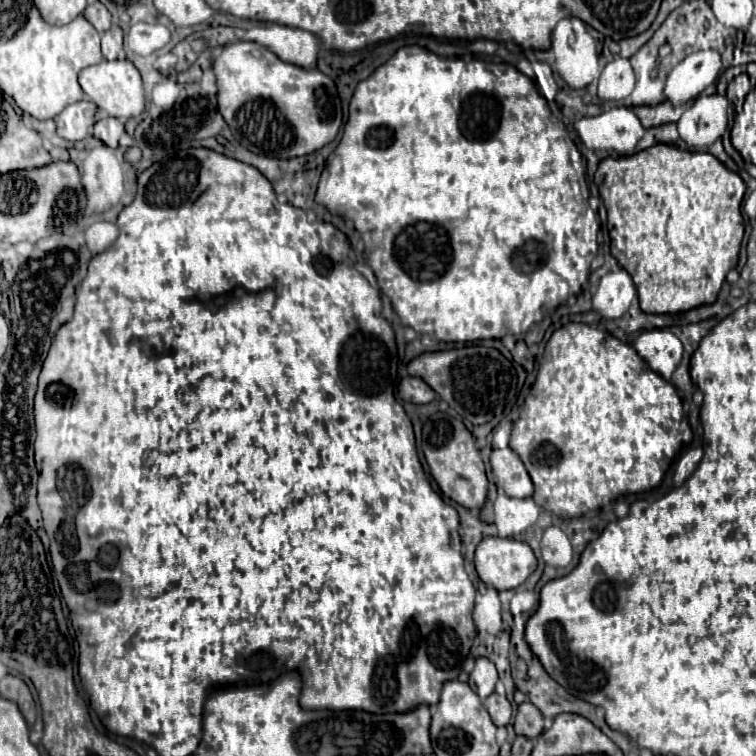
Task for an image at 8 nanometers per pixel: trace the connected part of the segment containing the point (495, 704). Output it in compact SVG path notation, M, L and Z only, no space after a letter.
M495 691L487 699L483 699L483 705L489 711L489 715L491 715L491 719L493 719L493 723L497 727L505 727L509 723L509 719L511 719L511 703L507 701L507 697L503 693Z

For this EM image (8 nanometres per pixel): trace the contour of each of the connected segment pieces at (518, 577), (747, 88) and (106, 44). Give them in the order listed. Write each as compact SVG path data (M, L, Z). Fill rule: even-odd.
M485 537L475 549L475 569L481 581L497 591L523 585L535 567L537 559L525 541Z
M743 73L735 77L726 90L726 97L734 105L735 111L740 113L743 110L743 103L747 94L751 91L752 85L747 74Z
M113 25L101 35L101 49L105 59L117 59L123 51L123 31L119 25Z

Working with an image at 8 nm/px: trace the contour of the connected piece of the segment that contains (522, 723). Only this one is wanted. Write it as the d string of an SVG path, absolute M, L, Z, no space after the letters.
M529 701L519 703L517 717L515 717L515 733L535 739L535 737L541 735L541 729L543 729L543 715L541 715L541 711Z

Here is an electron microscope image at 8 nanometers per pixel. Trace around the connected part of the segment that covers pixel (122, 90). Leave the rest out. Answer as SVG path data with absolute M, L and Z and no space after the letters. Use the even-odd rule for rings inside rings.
M127 59L125 61L101 61L97 65L91 65L91 67L83 69L79 73L79 85L85 91L85 99L81 99L81 101L93 101L107 115L117 117L121 121L137 117L145 109L141 75L137 71L137 67Z

